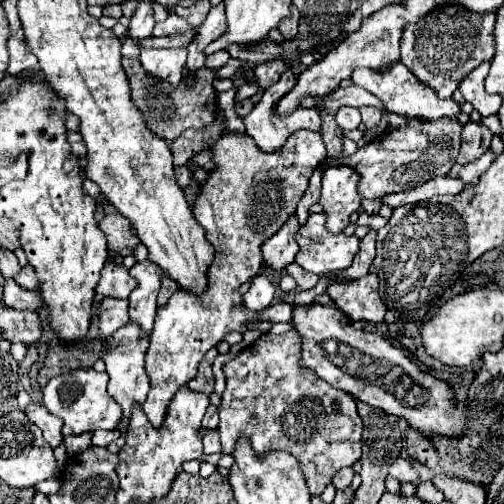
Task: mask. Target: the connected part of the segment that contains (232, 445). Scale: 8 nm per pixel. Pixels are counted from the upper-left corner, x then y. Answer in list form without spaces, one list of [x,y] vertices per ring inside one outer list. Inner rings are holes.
[[[264,333],[222,367],[226,391],[218,407],[218,433],[224,455],[232,455],[240,439],[248,439],[258,457],[270,451],[290,453],[298,459],[310,493],[320,495],[338,469],[350,467],[360,459],[362,419],[356,413],[354,397],[334,389],[316,373],[302,369],[300,351],[298,333]]]

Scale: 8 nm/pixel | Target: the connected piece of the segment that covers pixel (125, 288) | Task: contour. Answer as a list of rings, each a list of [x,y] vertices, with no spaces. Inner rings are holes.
[[[106,261],[102,275],[100,275],[100,283],[96,287],[96,293],[104,295],[104,297],[126,299],[134,287],[136,287],[136,279],[128,275],[128,269],[124,265]]]

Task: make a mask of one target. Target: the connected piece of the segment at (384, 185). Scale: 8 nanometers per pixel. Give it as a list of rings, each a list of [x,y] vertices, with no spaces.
[[[406,117],[406,121],[408,123],[404,127],[384,133],[380,139],[374,139],[374,143],[368,143],[362,149],[358,149],[352,157],[338,161],[326,159],[322,167],[324,165],[354,167],[360,175],[358,193],[366,199],[380,199],[388,193],[400,193],[416,185],[422,185],[432,177],[446,175],[456,163],[456,157],[460,153],[462,123],[456,117],[440,117],[438,121],[420,121]]]

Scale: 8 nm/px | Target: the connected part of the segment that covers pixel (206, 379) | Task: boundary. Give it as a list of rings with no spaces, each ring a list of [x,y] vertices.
[[[214,347],[214,349],[210,349],[208,353],[206,353],[206,357],[202,359],[202,365],[198,365],[198,373],[196,373],[196,377],[194,377],[194,381],[190,381],[188,383],[188,387],[190,389],[194,389],[194,391],[202,391],[202,393],[206,393],[206,395],[210,395],[212,391],[214,391],[214,375],[212,375],[212,361],[214,361],[214,357],[218,355],[218,349]]]

